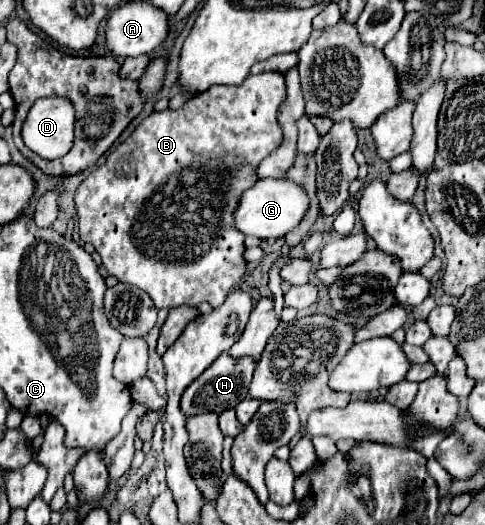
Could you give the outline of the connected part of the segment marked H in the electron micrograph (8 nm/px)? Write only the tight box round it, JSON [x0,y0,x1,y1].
[180,354,256,416]

